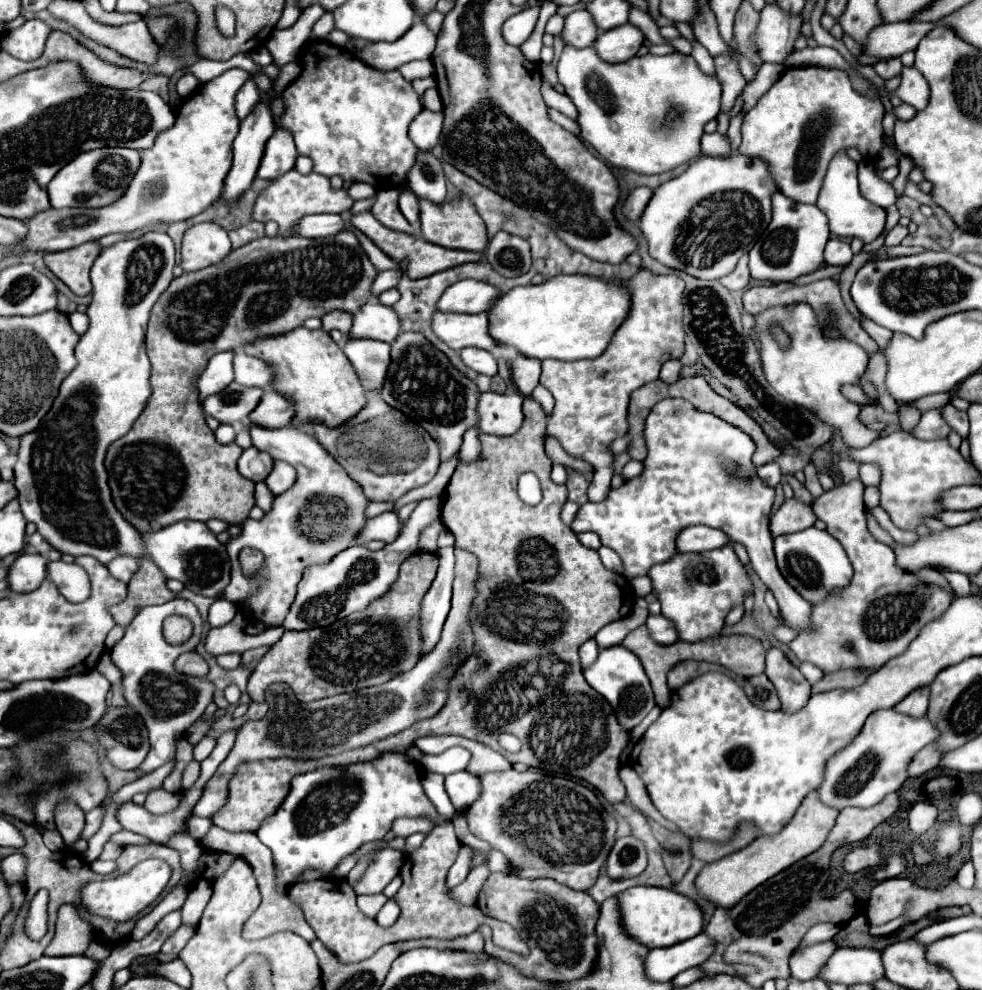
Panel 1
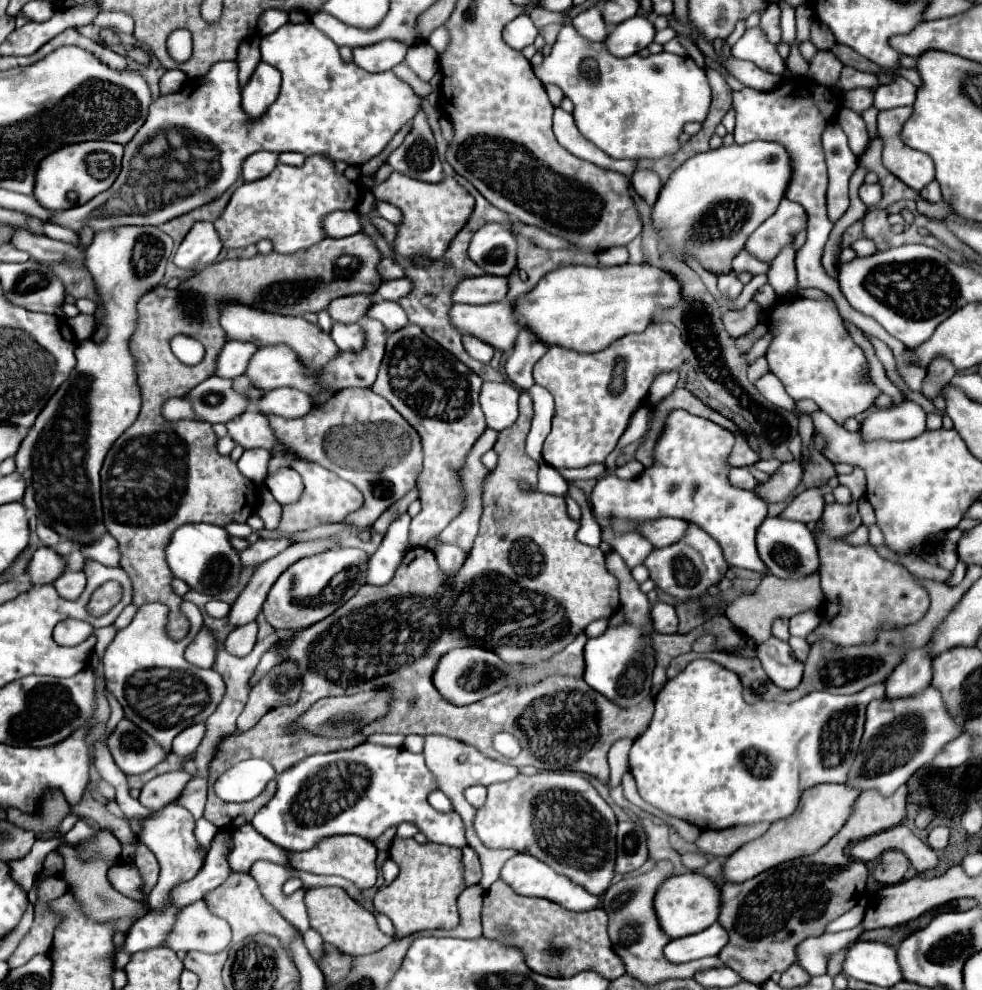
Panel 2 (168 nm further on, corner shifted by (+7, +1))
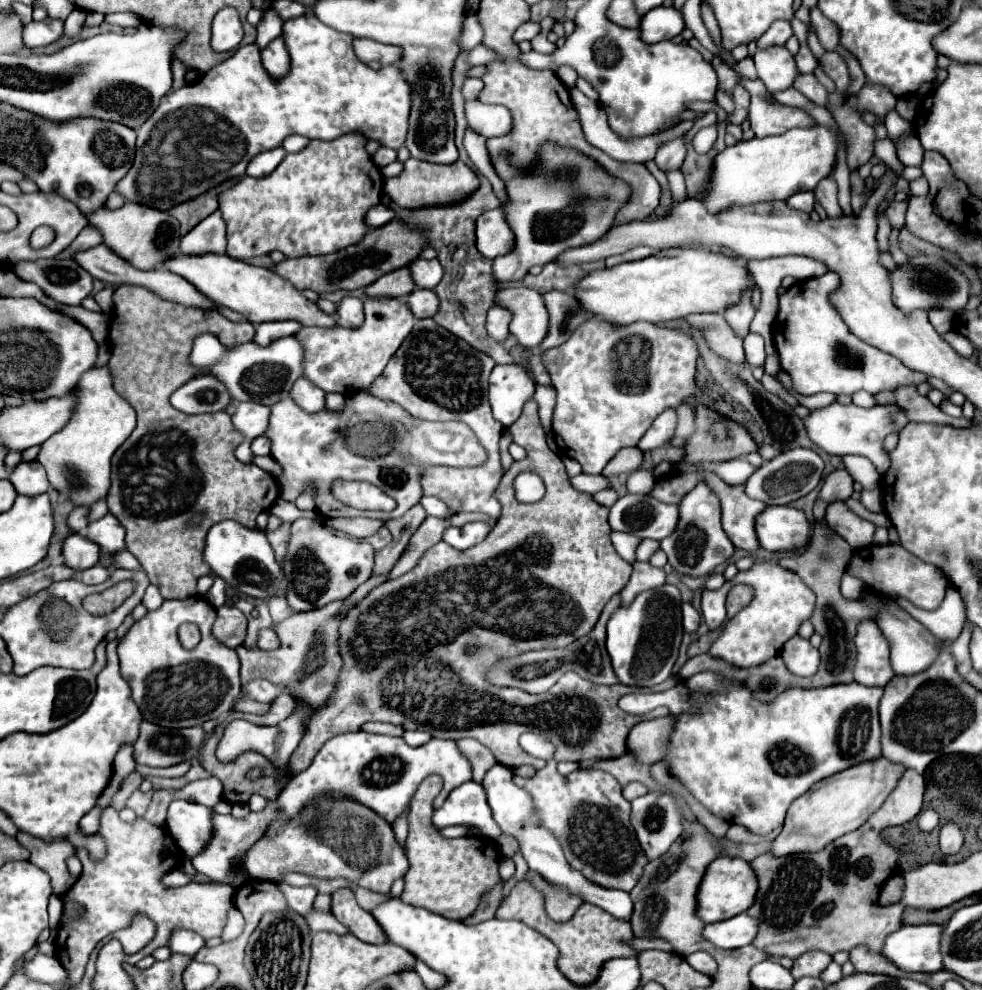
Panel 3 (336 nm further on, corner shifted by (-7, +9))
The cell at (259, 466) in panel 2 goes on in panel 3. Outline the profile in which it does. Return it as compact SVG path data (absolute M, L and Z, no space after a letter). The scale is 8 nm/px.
M258 437L252 441L252 453L254 455L270 455L270 439L268 437Z

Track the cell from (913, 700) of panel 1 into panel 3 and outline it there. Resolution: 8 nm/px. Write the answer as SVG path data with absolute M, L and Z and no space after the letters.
M888 607L888 611L880 611L880 615L876 615L876 623L890 645L890 665L896 675L916 675L926 671L940 655L938 645L948 645L948 641L942 641L932 635L922 623L918 623L900 607Z

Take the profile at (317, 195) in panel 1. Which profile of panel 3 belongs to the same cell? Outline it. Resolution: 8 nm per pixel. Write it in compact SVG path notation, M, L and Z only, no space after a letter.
M348 133L332 141L314 139L304 151L286 155L270 175L260 179L250 179L246 175L234 187L220 193L220 211L228 225L226 253L234 259L246 259L278 249L286 257L304 257L332 253L358 243L368 231L364 225L364 213L380 203L384 185L384 177L364 145L366 139L360 133Z

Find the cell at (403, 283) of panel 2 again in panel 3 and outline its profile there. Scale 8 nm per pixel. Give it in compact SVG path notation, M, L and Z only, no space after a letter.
M416 259L408 265L410 273L412 273L412 281L418 289L434 289L436 283L440 283L442 279L442 267L436 259L432 261L424 261L424 259Z

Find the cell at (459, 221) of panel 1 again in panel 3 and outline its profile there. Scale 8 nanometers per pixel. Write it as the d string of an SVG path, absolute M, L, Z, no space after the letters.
M412 157L404 163L404 171L398 177L384 181L384 191L392 197L392 201L398 207L404 207L404 209L456 205L468 199L478 187L480 187L480 181L476 173L462 161L456 161L452 165L436 165L436 163L424 163Z

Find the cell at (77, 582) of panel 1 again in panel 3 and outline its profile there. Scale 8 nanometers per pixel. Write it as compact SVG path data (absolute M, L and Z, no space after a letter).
M94 565L94 567L84 569L84 571L80 573L80 581L86 583L86 585L96 585L96 583L102 583L104 579L108 579L108 575L110 575L110 571L108 571L106 567Z

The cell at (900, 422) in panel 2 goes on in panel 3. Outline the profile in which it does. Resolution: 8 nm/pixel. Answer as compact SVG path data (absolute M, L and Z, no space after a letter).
M832 403L824 409L816 409L810 411L810 415L806 417L806 431L808 437L826 453L830 455L864 455L868 457L874 467L878 469L880 475L884 475L884 471L888 469L888 453L882 449L882 441L886 435L890 433L898 433L900 429L904 429L904 425L908 423L906 413L894 403L894 405L874 405L870 409L858 407L854 403L850 405L840 405L840 403Z

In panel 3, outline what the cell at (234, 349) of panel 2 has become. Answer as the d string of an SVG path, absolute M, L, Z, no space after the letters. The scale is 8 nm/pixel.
M274 321L274 323L260 323L256 325L256 335L254 335L254 343L260 347L266 347L268 343L280 339L280 337L288 337L294 335L302 325L296 321Z

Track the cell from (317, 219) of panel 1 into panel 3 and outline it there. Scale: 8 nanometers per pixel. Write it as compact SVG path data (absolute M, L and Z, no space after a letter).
M378 203L378 205L370 207L368 213L364 215L364 223L368 227L382 227L390 219L394 219L394 211L388 205L384 205L384 203Z

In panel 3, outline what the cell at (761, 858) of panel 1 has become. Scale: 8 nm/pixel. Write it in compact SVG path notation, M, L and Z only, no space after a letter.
M880 757L876 759L876 763L860 763L860 767L850 767L815 783L807 793L790 805L784 827L774 839L768 853L784 857L804 851L820 851L832 839L838 839L840 835L858 829L884 803L902 773L904 767L886 763L884 757Z

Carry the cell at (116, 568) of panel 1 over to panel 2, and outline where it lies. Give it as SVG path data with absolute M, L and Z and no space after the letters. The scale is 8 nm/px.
M110 533L102 535L102 539L96 539L94 543L82 545L80 549L86 559L94 559L106 567L118 567L118 563L120 563L118 541Z

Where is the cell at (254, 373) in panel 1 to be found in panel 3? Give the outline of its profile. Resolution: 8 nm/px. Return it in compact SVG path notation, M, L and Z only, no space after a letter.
M380 297L364 301L366 321L358 329L320 329L320 327L302 327L294 335L304 347L304 363L302 375L316 383L326 393L342 393L352 395L370 387L376 377L382 375L390 357L398 351L404 337L412 331L414 315L408 311L402 299Z

